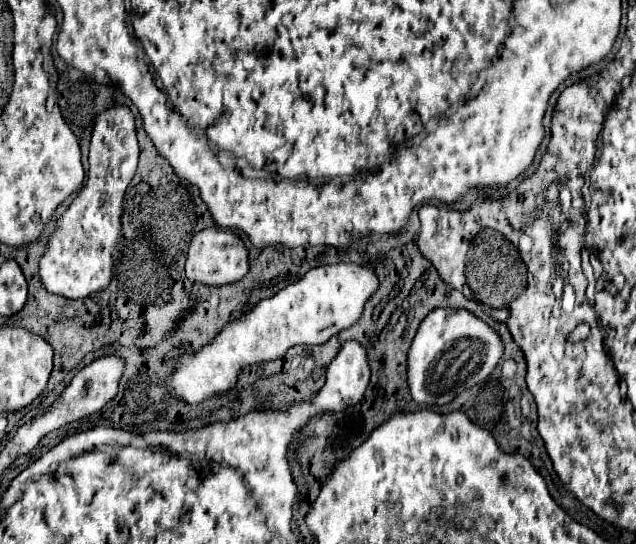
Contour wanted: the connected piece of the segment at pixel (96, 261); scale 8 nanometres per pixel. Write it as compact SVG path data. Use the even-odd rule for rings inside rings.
M111 107L101 117L91 137L89 171L83 189L69 209L55 223L47 253L39 259L39 275L45 289L65 299L85 299L113 281L113 251L121 241L121 217L125 191L135 177L139 145L135 137L135 117L127 107Z

